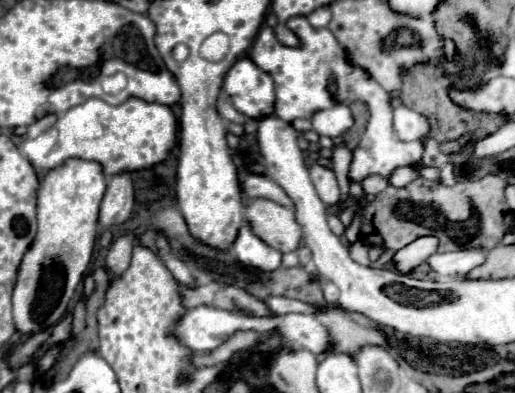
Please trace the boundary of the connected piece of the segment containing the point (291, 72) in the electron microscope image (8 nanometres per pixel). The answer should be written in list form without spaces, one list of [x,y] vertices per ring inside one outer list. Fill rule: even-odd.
[[[292,17],[286,21],[286,25],[300,37],[302,41],[300,49],[280,45],[270,27],[260,29],[250,49],[250,59],[274,79],[276,89],[274,115],[280,119],[304,119],[304,115],[312,115],[314,111],[324,109],[326,103],[362,101],[370,109],[370,121],[366,133],[360,139],[360,145],[354,149],[354,159],[348,171],[350,181],[360,183],[368,175],[388,177],[396,167],[418,165],[424,153],[424,143],[404,143],[396,137],[392,129],[394,109],[390,105],[390,95],[384,91],[384,87],[376,83],[362,67],[346,59],[348,55],[344,53],[344,47],[336,41],[336,37],[332,37],[332,33],[326,27],[322,29],[312,27],[306,17]],[[328,81],[336,83],[334,93],[330,93]]]

